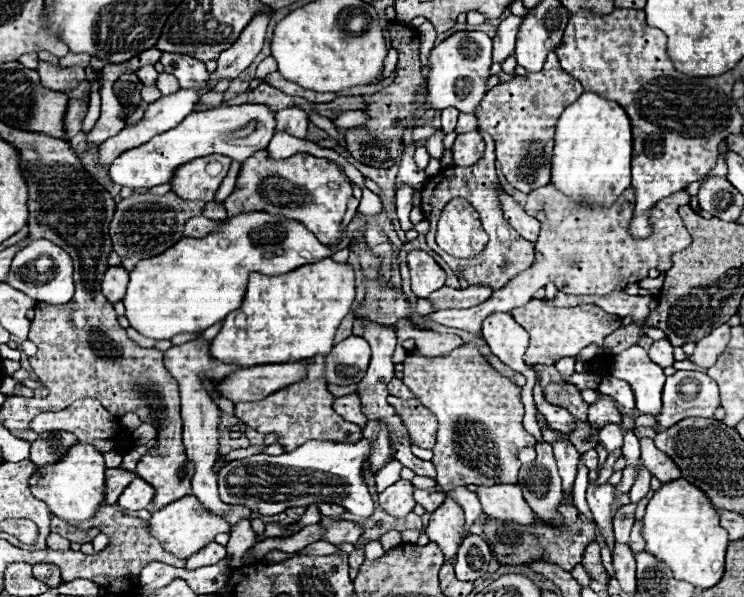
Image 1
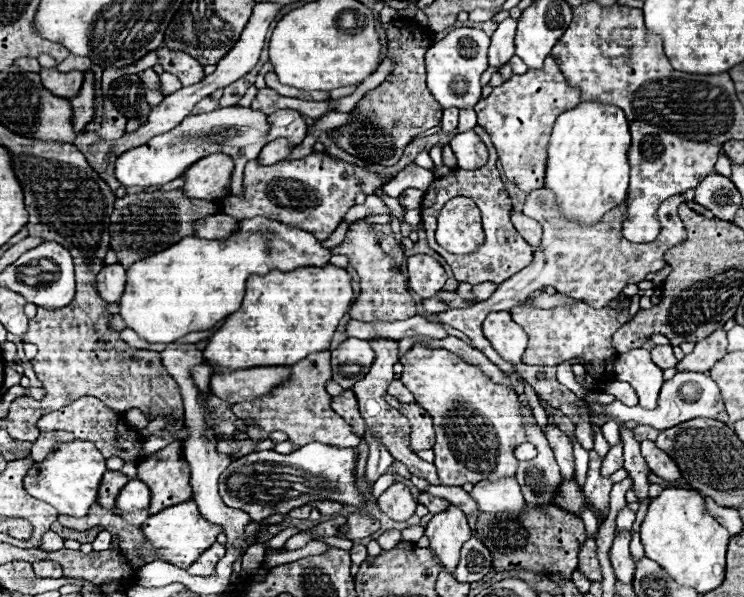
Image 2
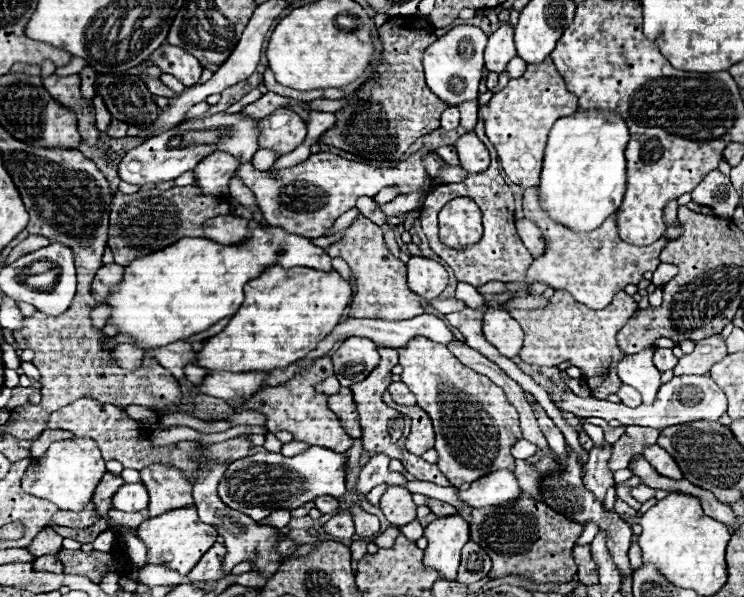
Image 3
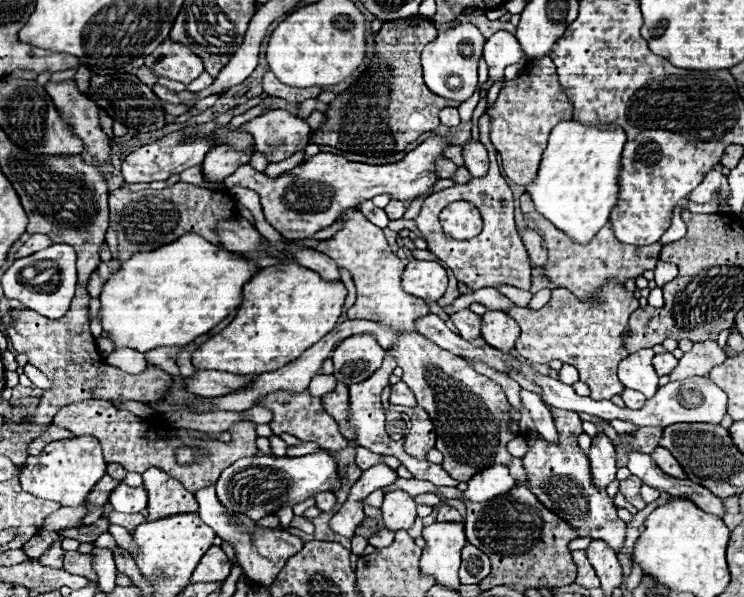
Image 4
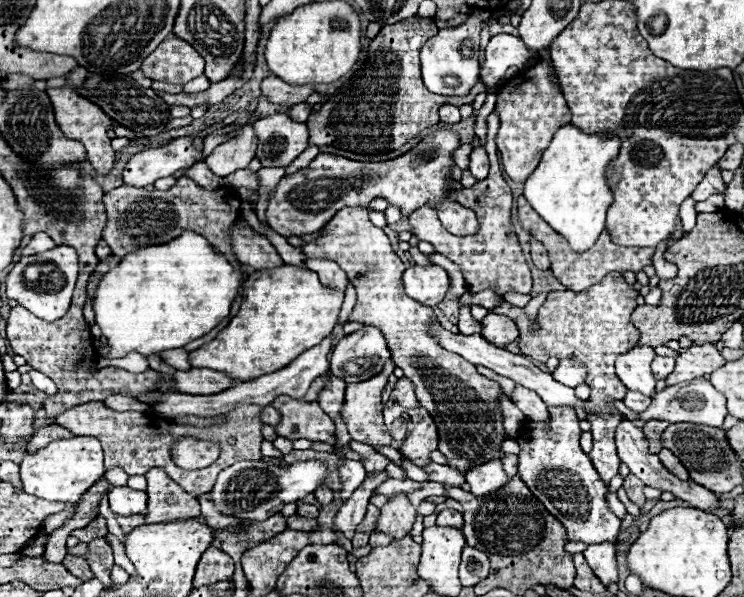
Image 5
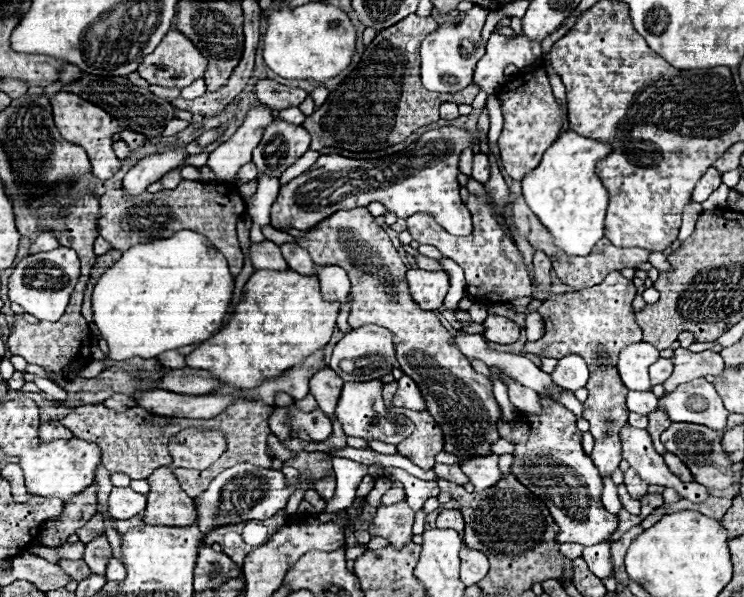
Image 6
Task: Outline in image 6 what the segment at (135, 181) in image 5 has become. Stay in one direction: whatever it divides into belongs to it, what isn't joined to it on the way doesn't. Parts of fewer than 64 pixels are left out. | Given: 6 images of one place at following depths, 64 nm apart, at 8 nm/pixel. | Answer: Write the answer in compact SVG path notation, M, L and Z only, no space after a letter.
M176 146L176 148L168 148L166 152L160 154L150 154L140 158L134 168L130 168L124 176L124 188L128 190L128 194L140 194L144 192L152 182L160 180L164 174L168 174L170 170L176 170L178 166L184 164L184 160L188 158L188 152L184 146Z

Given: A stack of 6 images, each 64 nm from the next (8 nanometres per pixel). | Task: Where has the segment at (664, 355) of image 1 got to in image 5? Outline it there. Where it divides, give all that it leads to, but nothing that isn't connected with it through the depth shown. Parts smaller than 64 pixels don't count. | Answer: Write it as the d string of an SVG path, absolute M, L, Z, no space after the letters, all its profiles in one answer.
M656 356L654 362L652 362L652 372L658 380L662 380L672 372L674 364L676 364L676 360L672 356Z

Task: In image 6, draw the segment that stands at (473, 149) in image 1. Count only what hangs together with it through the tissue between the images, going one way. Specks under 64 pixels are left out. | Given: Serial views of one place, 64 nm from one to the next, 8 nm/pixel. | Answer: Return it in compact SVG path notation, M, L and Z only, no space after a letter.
M484 152L474 154L474 164L472 164L472 178L482 182L488 182L490 178L490 164L488 164L488 156Z

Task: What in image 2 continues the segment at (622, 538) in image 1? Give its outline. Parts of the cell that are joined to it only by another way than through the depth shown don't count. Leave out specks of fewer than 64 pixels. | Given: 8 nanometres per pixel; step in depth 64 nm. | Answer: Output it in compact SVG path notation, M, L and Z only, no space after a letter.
M622 508L618 512L618 518L616 518L616 530L618 532L630 532L632 530L632 524L634 524L634 512L628 510L628 508Z

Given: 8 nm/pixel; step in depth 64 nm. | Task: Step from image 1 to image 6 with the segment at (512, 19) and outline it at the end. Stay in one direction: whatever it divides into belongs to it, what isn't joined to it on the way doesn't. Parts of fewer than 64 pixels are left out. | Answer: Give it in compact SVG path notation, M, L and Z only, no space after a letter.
M492 34L486 46L488 52L476 66L474 84L478 84L488 94L496 94L498 88L506 82L504 68L508 64L514 64L518 68L534 68L542 60L540 42L530 42L522 36L506 38L502 34Z

